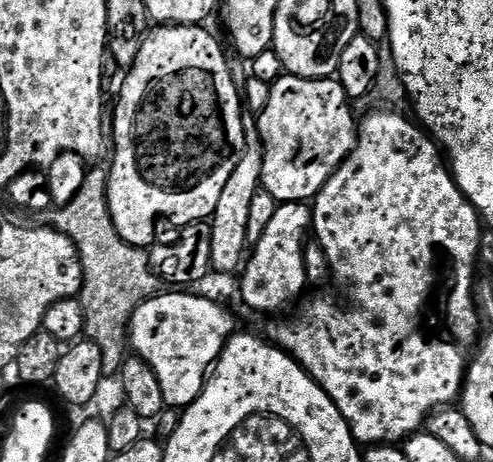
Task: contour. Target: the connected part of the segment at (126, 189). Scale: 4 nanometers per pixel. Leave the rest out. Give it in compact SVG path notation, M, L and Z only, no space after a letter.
M159 25L148 30L145 41L141 45L141 53L137 53L137 61L126 72L123 79L123 88L119 91L119 100L115 103L115 156L109 162L107 172L107 200L109 201L109 213L113 225L119 236L129 245L140 249L147 249L156 242L155 226L159 219L168 219L175 229L182 229L191 223L201 223L210 220L211 215L217 209L217 201L224 191L229 176L233 169L237 169L237 161L241 161L241 153L245 149L245 129L243 117L245 103L241 98L241 87L231 76L231 67L227 64L227 55L223 47L207 32L203 25L189 27L177 27L174 25Z

